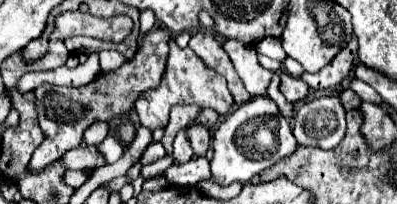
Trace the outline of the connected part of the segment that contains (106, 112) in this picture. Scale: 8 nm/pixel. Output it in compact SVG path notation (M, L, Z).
M165 29L151 31L143 37L143 45L139 47L137 55L129 59L125 65L121 65L115 71L99 73L91 83L83 87L59 87L51 83L39 85L33 93L37 97L37 113L39 113L39 125L47 133L45 143L33 153L29 163L29 173L43 171L49 163L57 161L65 151L79 147L83 131L93 121L109 121L117 115L127 115L133 109L133 103L141 91L153 89L163 75L165 59L169 53L169 41L171 33Z

